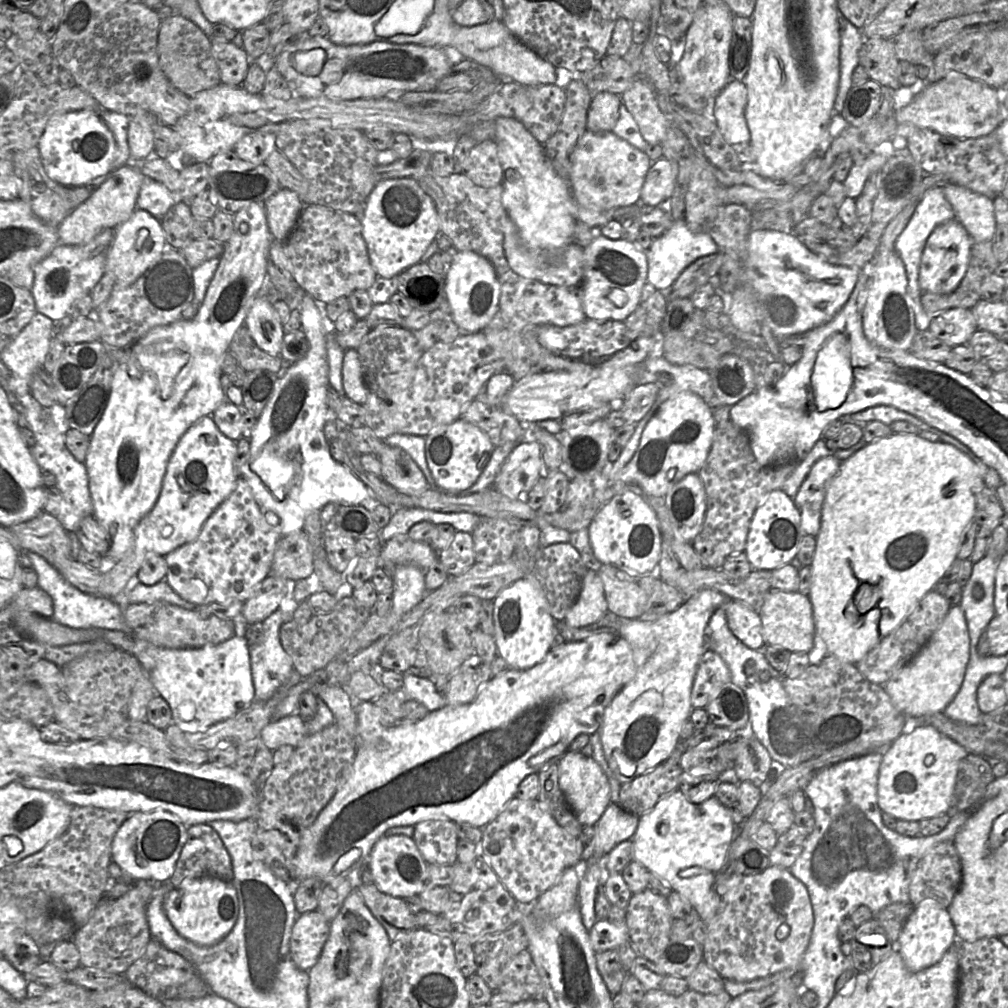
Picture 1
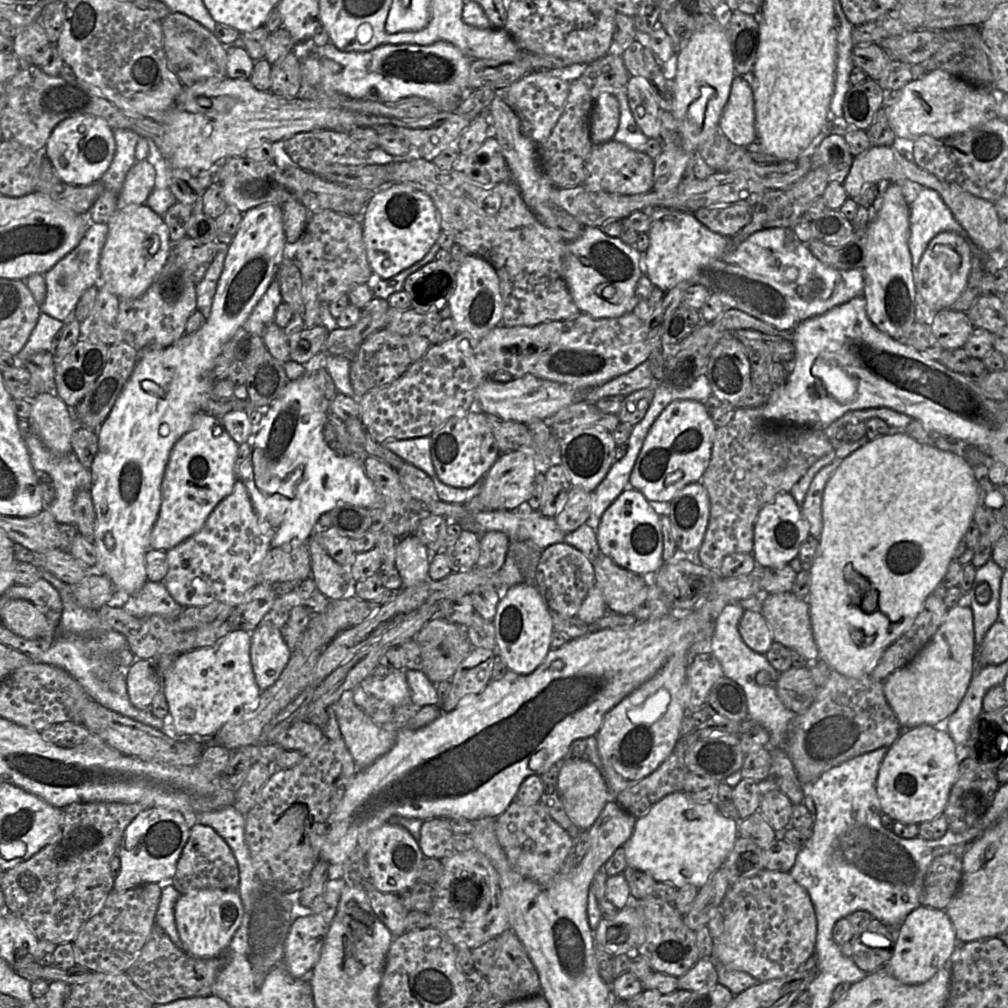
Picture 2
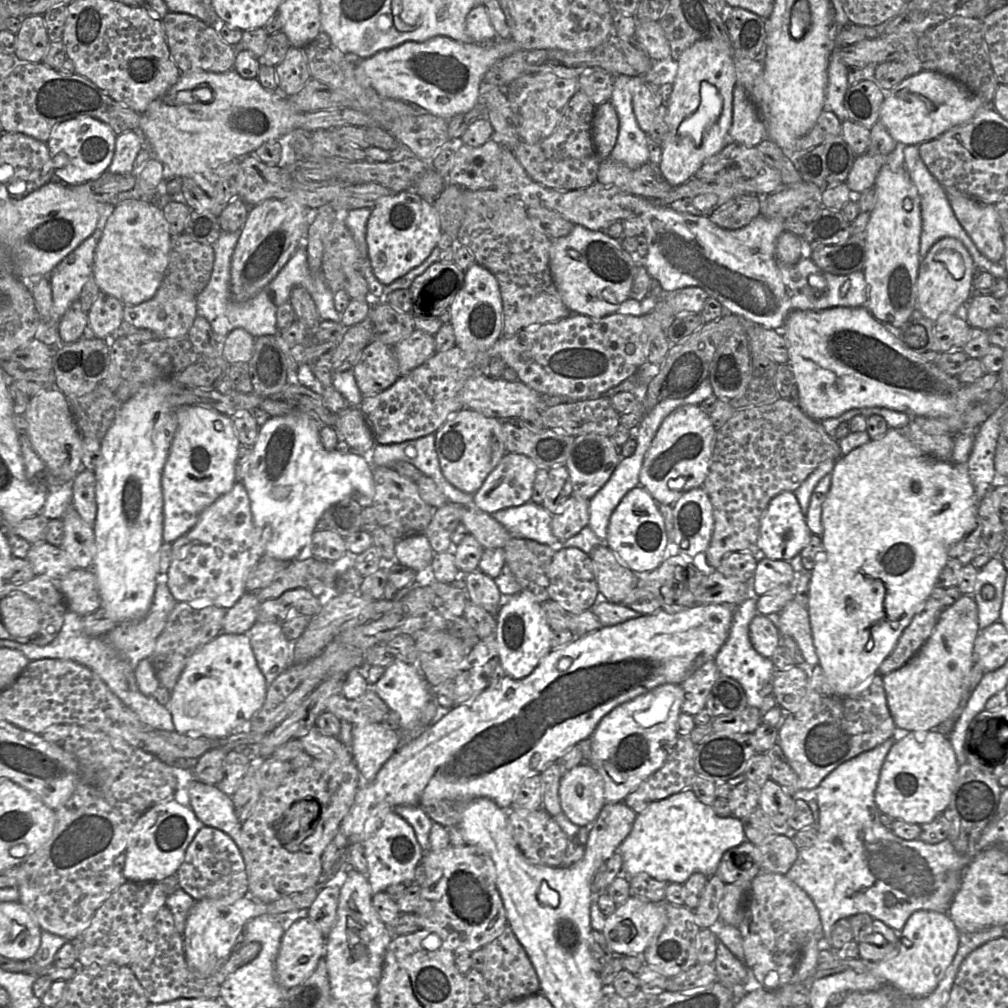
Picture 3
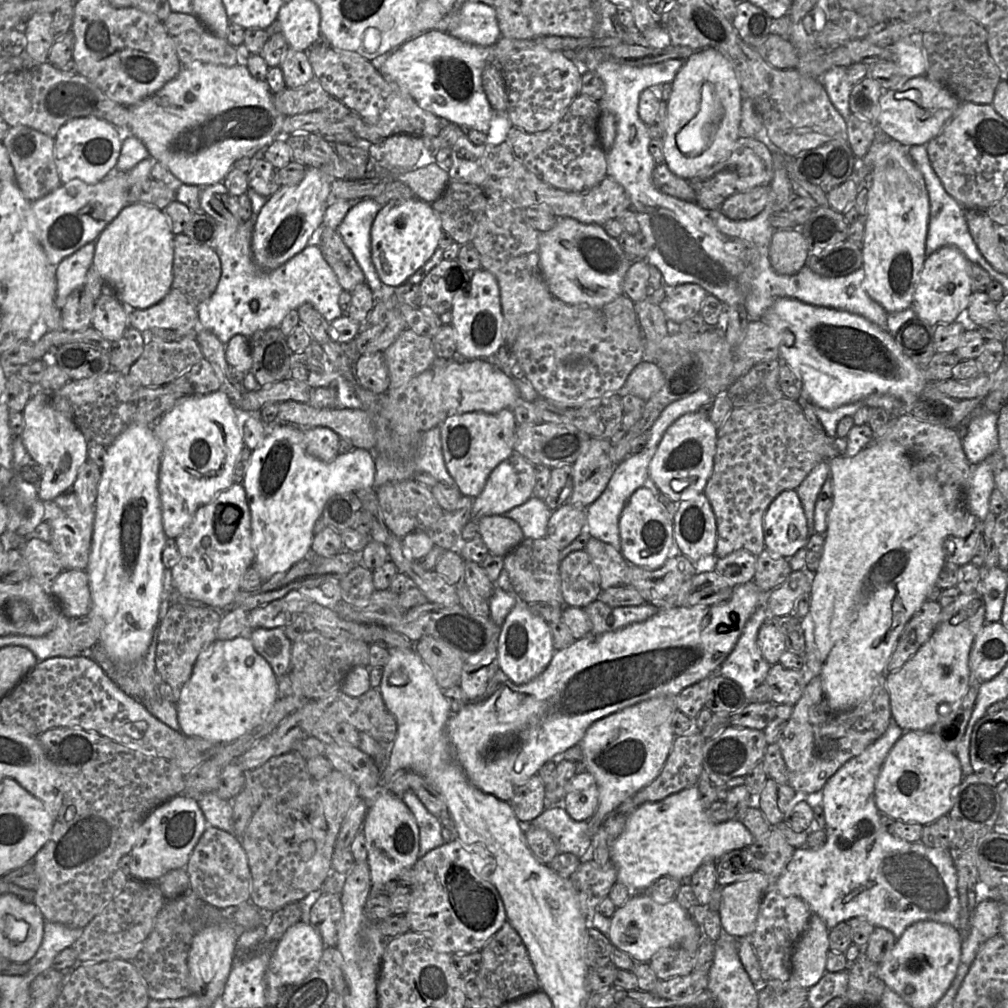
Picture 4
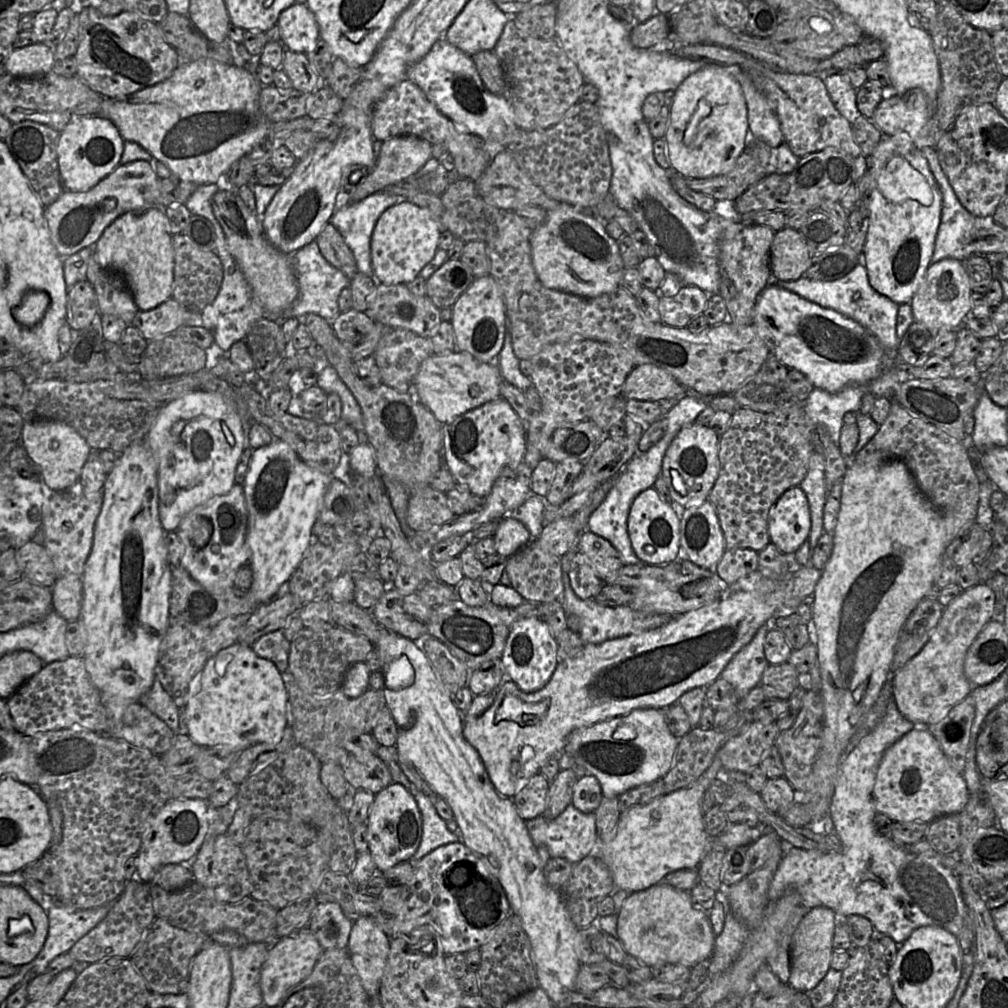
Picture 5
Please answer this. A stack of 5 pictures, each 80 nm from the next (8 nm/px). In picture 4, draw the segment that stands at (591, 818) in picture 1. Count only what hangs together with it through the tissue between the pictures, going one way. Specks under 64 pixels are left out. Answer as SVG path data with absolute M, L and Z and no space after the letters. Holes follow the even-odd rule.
M588 771L576 773L566 785L562 806L576 821L587 821L594 814L599 799L595 778Z

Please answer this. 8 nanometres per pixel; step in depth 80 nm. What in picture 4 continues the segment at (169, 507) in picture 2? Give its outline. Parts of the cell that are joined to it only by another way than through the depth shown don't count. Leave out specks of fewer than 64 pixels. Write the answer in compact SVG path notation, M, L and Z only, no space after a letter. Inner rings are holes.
M222 389L204 395L187 395L154 426L162 445L159 492L167 538L176 539L191 524L198 508L235 483L235 464L244 447L236 408Z

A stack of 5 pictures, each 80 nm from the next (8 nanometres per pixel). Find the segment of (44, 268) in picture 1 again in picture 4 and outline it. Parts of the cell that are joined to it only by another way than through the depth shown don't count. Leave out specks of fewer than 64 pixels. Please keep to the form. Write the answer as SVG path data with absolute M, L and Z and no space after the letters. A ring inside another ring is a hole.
M90 242L56 266L56 296L54 304L62 309L68 296L85 285L86 275L93 264L95 242Z

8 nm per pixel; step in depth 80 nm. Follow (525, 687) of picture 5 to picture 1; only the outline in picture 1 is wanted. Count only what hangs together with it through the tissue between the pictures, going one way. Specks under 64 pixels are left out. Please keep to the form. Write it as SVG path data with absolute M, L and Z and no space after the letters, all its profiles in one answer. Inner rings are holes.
M533 573L504 588L493 600L494 639L497 654L511 669L527 670L540 663L551 650L556 620Z

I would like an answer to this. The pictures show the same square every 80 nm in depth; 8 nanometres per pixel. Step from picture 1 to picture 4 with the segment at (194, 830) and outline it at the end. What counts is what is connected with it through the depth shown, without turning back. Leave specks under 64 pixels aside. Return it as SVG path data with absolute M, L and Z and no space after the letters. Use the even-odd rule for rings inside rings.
M207 826L194 847L185 866L189 876L189 890L217 908L240 905L250 901L252 877L247 855L240 839L214 826Z

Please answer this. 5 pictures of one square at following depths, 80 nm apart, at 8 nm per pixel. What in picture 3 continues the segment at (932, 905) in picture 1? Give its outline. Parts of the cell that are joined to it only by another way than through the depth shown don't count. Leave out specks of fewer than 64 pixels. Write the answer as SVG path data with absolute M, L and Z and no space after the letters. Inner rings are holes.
M928 910L915 911L904 927L897 933L897 941L892 951L878 962L856 959L837 959L829 964L818 963L817 967L832 967L833 974L845 970L858 973L873 973L905 997L926 997L930 995L945 977L959 947L960 931L947 912Z

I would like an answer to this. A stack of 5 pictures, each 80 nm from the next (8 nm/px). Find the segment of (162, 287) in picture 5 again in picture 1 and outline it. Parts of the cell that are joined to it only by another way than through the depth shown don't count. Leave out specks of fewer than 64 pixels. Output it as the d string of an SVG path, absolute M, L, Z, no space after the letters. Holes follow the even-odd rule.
M136 208L130 218L116 229L107 253L105 271L114 275L118 287L127 287L161 257L165 248L166 240L161 222L149 212Z

